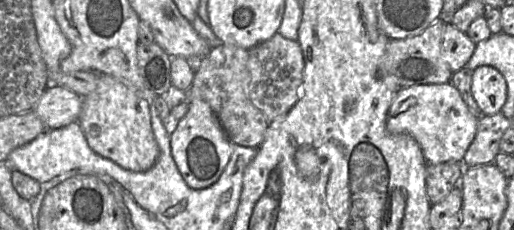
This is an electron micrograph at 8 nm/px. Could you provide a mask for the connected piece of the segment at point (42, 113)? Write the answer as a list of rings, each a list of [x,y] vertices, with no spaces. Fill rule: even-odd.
[[[49,87],[32,110],[47,130],[55,130],[78,122],[82,97],[63,87]]]

